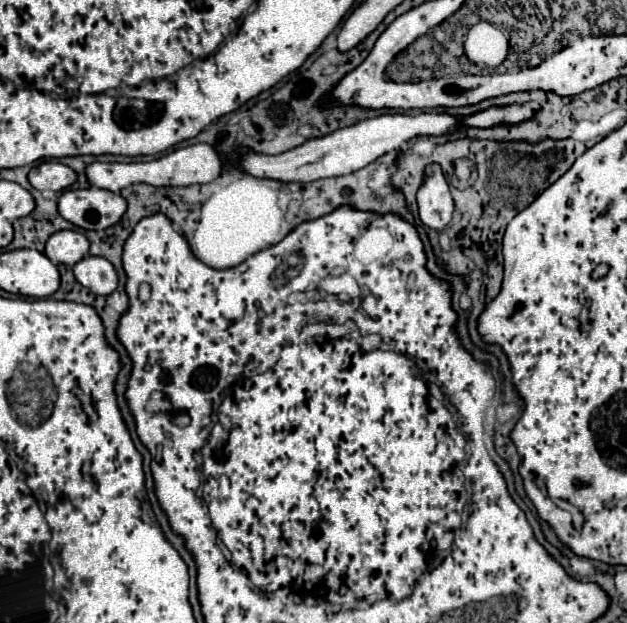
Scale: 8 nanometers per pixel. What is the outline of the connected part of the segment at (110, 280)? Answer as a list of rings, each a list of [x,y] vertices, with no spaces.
[[[85,256],[73,266],[73,274],[77,282],[89,288],[93,294],[107,296],[117,288],[117,274],[111,262],[101,256]]]

